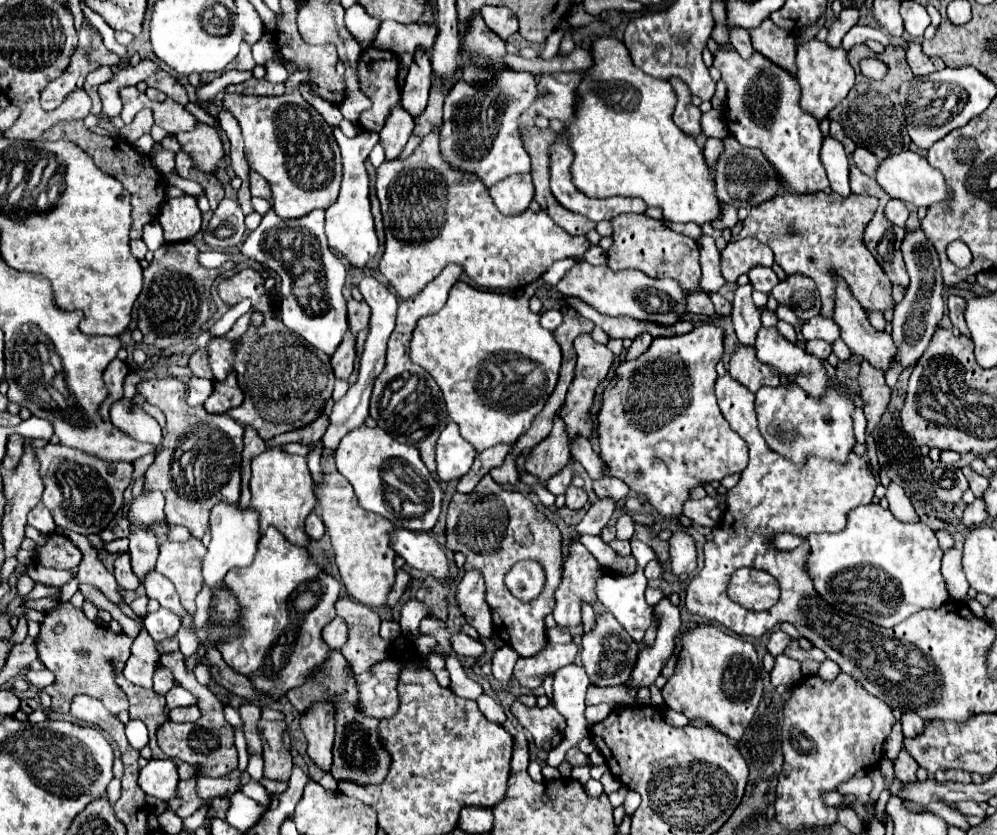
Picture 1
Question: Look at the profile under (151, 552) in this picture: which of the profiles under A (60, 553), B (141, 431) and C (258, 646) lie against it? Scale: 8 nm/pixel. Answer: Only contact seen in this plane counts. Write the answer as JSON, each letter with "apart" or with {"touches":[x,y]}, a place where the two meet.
{"A":"apart","B":"apart","C":"apart"}

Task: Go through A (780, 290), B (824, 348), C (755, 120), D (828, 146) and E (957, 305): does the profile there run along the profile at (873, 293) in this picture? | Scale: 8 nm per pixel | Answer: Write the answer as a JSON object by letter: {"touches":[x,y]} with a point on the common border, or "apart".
{"A":{"touches":[815,285]},"B":"apart","C":{"touches":[804,193]},"D":{"touches":[839,194]},"E":"apart"}

